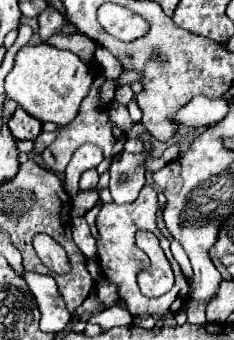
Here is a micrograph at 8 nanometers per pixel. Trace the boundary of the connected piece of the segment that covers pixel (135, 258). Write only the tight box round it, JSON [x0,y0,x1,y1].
[85,185,189,317]

